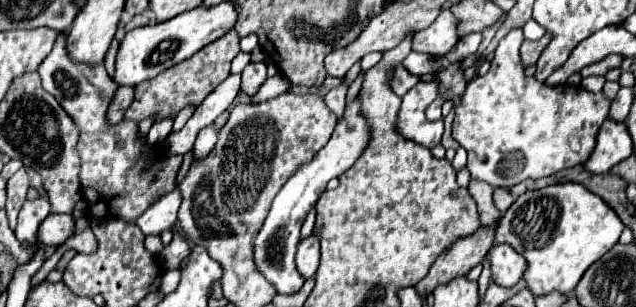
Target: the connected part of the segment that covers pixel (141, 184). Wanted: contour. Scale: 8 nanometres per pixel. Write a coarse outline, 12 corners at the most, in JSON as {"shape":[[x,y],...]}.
{"shape":[[67,37],[39,65],[81,129],[89,215],[133,223],[177,187],[181,155],[155,159],[137,123],[105,121],[117,83],[69,59]]}

